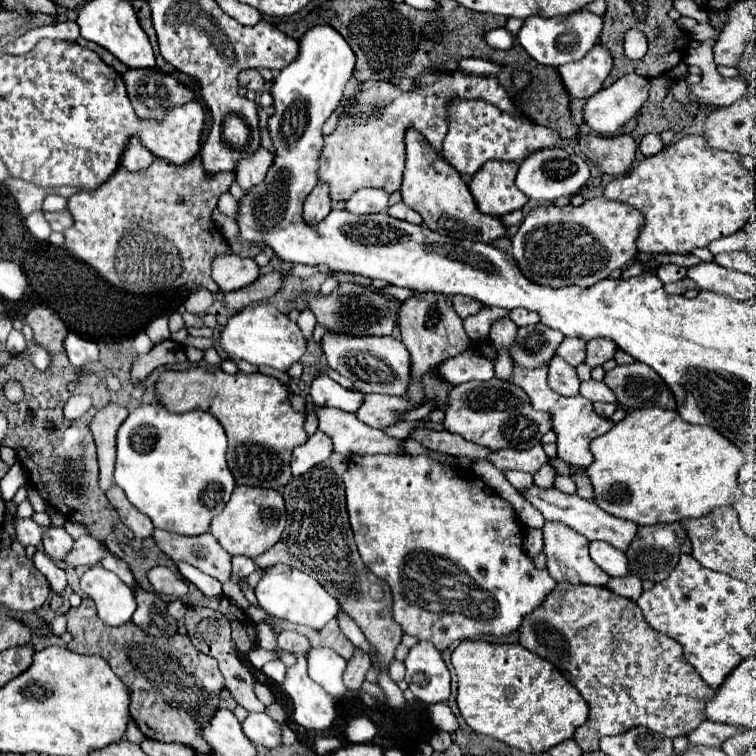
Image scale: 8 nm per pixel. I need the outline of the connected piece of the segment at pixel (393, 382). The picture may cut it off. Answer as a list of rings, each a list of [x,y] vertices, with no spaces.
[[[323,336],[321,350],[329,366],[341,376],[349,378],[355,384],[355,390],[365,394],[389,394],[389,396],[407,396],[411,382],[411,356],[405,344],[393,336]]]

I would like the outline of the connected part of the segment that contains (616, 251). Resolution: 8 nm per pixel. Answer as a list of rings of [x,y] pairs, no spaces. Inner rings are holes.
[[[591,198],[579,208],[571,204],[563,208],[555,204],[541,204],[525,216],[519,232],[511,238],[511,254],[519,262],[519,268],[523,268],[523,274],[527,274],[527,278],[535,280],[537,284],[547,284],[553,288],[579,284],[587,288],[597,280],[607,278],[615,268],[625,268],[631,260],[635,260],[635,240],[639,234],[639,224],[643,224],[643,218],[639,216],[639,212],[635,212],[635,208],[607,198]]]

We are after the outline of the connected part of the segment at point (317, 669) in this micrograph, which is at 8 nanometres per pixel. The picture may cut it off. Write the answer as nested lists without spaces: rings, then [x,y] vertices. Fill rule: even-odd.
[[[329,648],[309,650],[307,662],[309,662],[309,676],[327,693],[334,698],[340,698],[346,693],[343,682],[345,660],[337,652],[333,652]]]

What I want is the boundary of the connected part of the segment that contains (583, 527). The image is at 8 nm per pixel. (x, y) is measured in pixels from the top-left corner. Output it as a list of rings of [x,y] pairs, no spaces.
[[[537,486],[527,488],[527,492],[523,492],[523,496],[527,500],[531,500],[531,504],[535,504],[535,508],[545,516],[545,520],[553,520],[553,522],[561,522],[569,528],[573,528],[575,532],[583,534],[587,540],[603,540],[607,544],[611,544],[617,550],[627,550],[627,544],[635,538],[637,532],[637,524],[627,522],[627,520],[619,520],[607,512],[603,512],[595,502],[587,502],[575,494],[563,494],[555,488],[551,490],[541,490]]]

